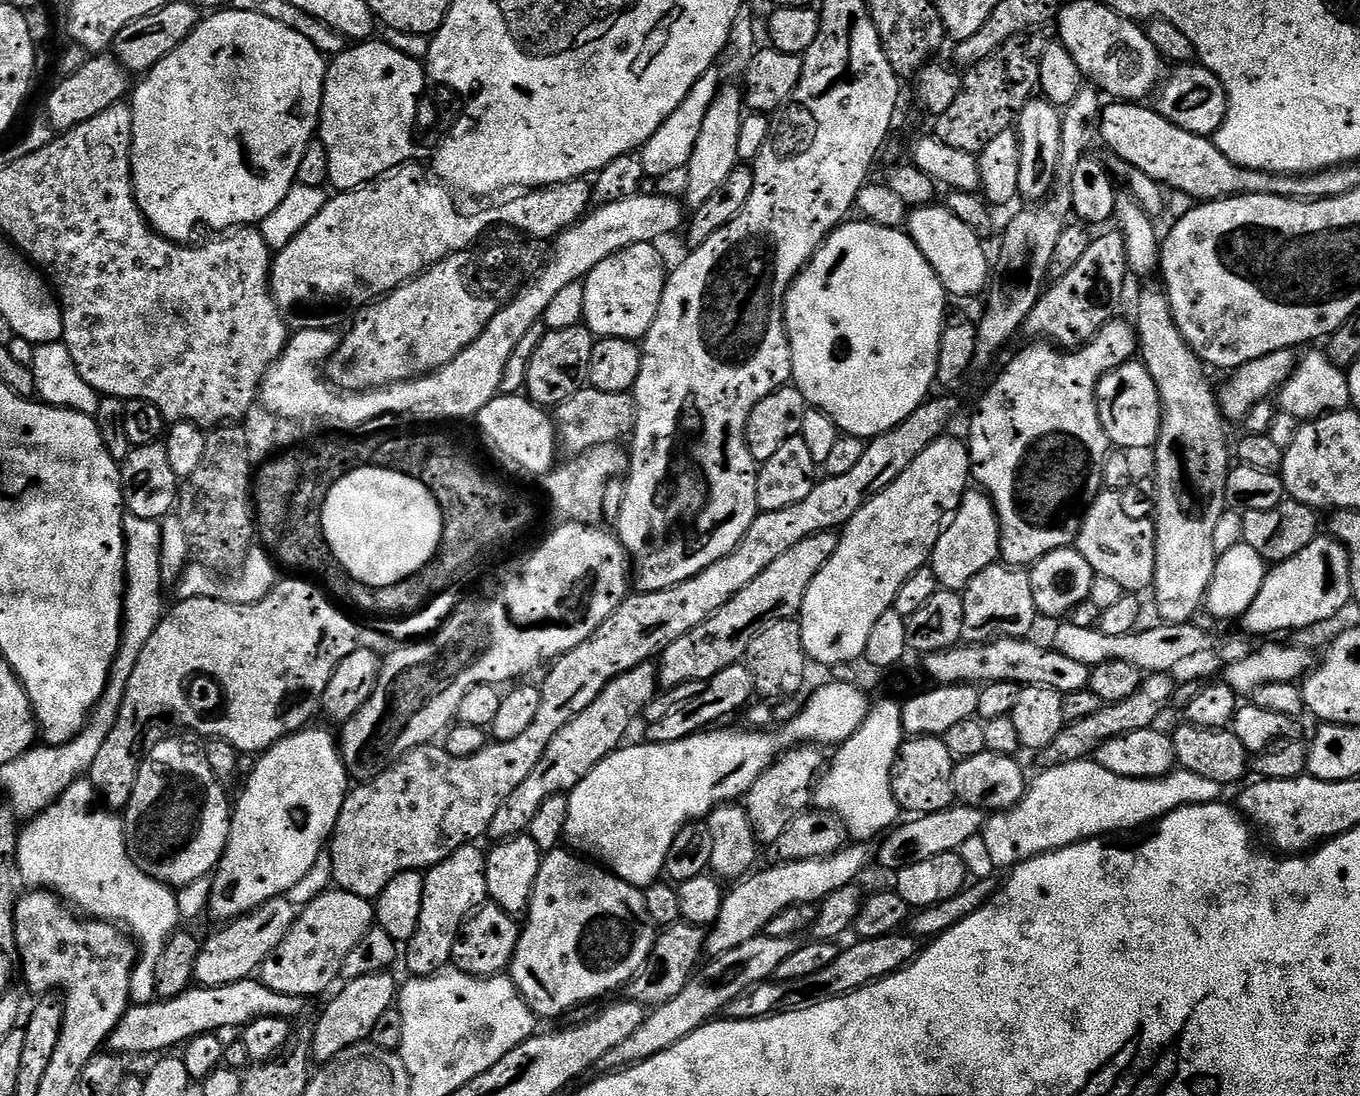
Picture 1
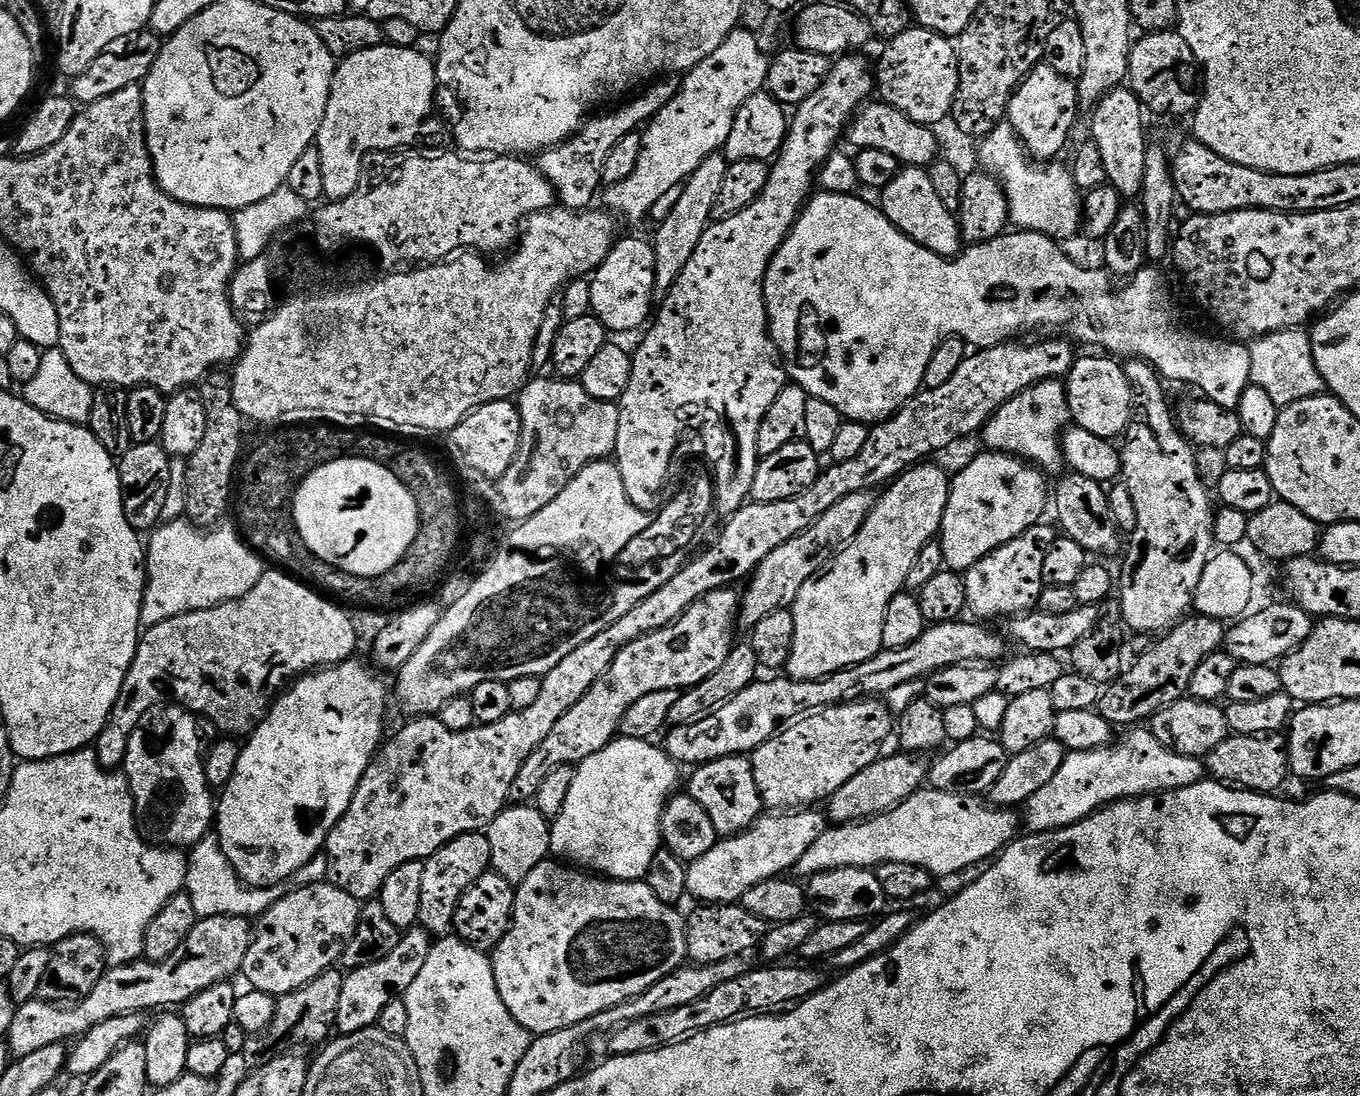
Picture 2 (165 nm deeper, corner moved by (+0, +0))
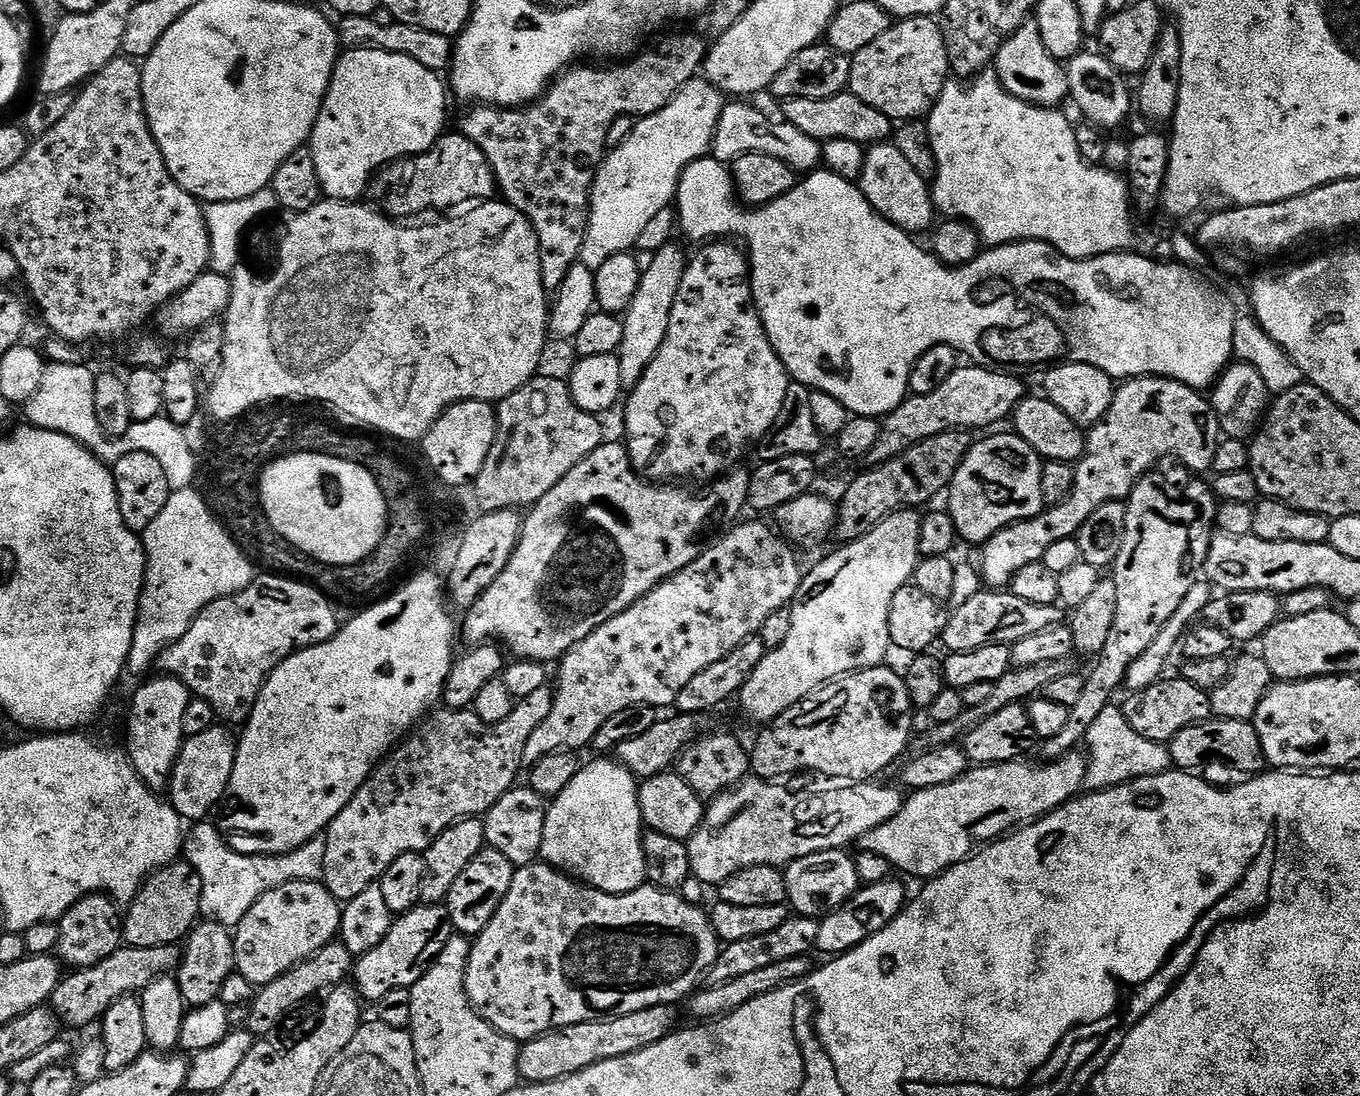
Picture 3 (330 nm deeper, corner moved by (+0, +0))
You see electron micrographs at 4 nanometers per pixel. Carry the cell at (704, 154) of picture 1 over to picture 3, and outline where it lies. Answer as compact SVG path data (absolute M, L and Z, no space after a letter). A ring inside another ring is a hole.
M669 242L654 253L648 268L646 264L643 269L637 292L622 316L624 329L618 367L622 370L625 389L631 390L642 374L646 374L646 366L654 362L654 354L658 354L658 350L662 350L662 342L666 342L666 330L670 330L670 310L674 310L674 298L678 298L678 286L682 286L682 274L686 274L689 259L689 253L684 253L676 242Z

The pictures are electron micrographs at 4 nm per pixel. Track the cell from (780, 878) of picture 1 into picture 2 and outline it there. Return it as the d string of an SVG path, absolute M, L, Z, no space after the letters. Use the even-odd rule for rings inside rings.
M928 786L880 816L825 827L814 846L802 854L794 872L807 878L826 870L875 870L884 863L902 862L925 868L934 878L956 876L999 856L1017 839L1019 828L1021 817L1011 808L995 807L979 796L959 796Z

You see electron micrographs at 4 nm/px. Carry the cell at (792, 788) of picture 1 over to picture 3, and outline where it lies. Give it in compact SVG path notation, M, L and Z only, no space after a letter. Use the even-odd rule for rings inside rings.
M877 666L874 668L863 668L861 672L849 672L847 676L837 676L835 680L829 680L827 684L816 689L812 695L807 696L805 700L800 700L794 706L787 708L777 720L771 721L763 729L764 732L756 740L756 745L750 748L750 768L753 773L761 780L779 781L780 776L792 776L795 772L821 772L824 776L833 776L836 782L868 782L879 772L884 772L896 759L899 761L905 755L904 751L908 748L908 739L912 736L912 712L914 705L910 694L906 690L906 682L903 675L889 666Z

